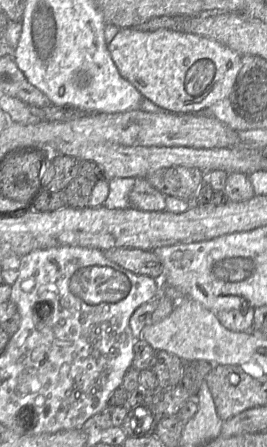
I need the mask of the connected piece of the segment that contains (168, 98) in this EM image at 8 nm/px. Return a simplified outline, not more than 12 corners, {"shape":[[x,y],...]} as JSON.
{"shape":[[121,28],[108,50],[177,114],[228,97],[241,56],[169,29]]}

